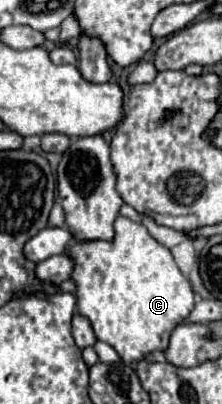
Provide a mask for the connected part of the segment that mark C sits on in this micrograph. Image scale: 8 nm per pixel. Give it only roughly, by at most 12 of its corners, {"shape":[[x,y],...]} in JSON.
{"shape":[[142,223],[74,241],[76,311],[124,363],[164,351],[192,287]]}

